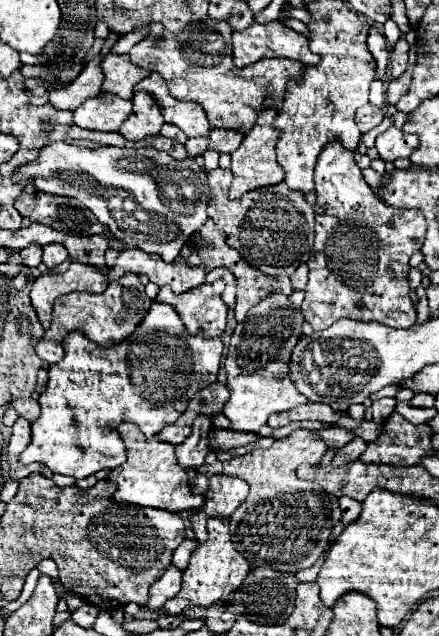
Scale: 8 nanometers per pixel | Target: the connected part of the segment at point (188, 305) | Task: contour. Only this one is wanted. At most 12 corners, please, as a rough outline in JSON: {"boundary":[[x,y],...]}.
{"boundary":[[222,280],[184,294],[162,286],[156,300],[178,312],[190,334],[222,336]]}

